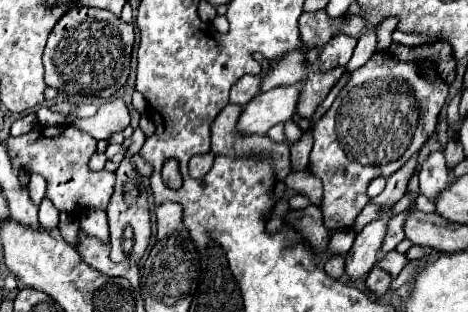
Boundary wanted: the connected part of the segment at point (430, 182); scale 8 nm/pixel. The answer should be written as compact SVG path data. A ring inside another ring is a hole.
M442 151L430 153L430 157L422 163L418 177L420 177L420 193L434 203L434 199L450 185L444 153Z

